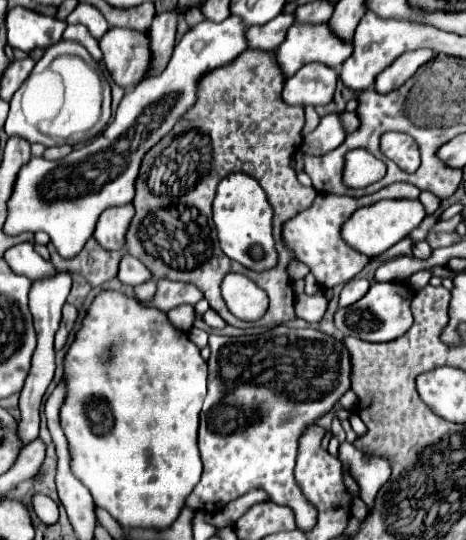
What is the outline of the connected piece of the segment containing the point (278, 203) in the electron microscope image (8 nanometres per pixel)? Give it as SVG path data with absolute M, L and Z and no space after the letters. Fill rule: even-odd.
M249 49L249 51L245 51L245 53L241 53L241 55L239 55L239 57L237 57L237 59L235 59L235 61L233 61L233 63L229 63L229 65L225 65L225 67L219 67L219 69L215 69L215 71L211 71L211 73L207 73L207 75L205 75L205 77L203 77L203 79L201 79L201 81L199 81L199 87L197 87L197 97L199 97L199 99L197 99L197 103L195 103L195 105L193 105L193 109L191 109L191 111L189 111L189 113L187 113L187 115L185 115L185 117L183 117L183 119L181 119L181 121L179 121L179 123L177 123L177 125L175 125L175 129L173 129L173 131L171 131L171 133L169 133L169 135L167 135L167 137L165 137L165 139L163 139L163 141L161 141L161 143L159 143L159 145L155 145L155 147L153 147L153 149L155 149L155 153L153 153L153 157L159 157L159 155L161 155L161 157L159 157L159 159L157 159L157 163L155 163L155 169L153 169L153 175L155 175L155 179L173 179L173 183L163 183L163 185L149 185L149 175L151 175L151 165L143 165L143 169L141 169L141 173L139 173L139 179L137 179L137 195L135 195L135 199L133 199L133 205L135 205L135 211L137 211L137 213L135 213L135 217L133 217L133 221L131 221L131 225L129 225L129 231L127 231L127 251L129 251L129 253L131 253L131 255L133 255L133 257L137 257L137 259L139 259L139 261L143 261L143 263L145 263L145 265L147 265L147 267L149 267L149 271L151 271L151 273L153 273L153 277L157 277L157 279L171 279L171 281L185 281L185 283L193 283L193 285L197 285L197 289L201 289L201 291L203 291L203 297L205 297L205 299L207 299L207 301L209 301L209 305L211 305L211 309L215 309L215 311L217 311L217 313L219 313L219 315L221 315L221 317L223 317L223 319L225 319L225 321L227 321L227 323L229 323L229 325L233 325L233 327L273 327L273 325L277 325L277 323L283 323L283 321L289 321L289 319L295 319L295 309L293 309L293 303L295 303L295 293L293 293L293 285L291 285L291 277L289 277L289 275L287 275L287 267L289 267L289 263L291 263L291 261L293 261L293 259L295 259L295 257L293 257L293 251L291 251L291 249L289 249L289 247L287 247L287 245L285 245L285 243L283 243L283 237L281 237L281 233L283 233L283 225L285 225L285 221L289 221L289 219L293 219L293 217L295 217L295 215L297 215L297 213L301 213L301 211L305 211L305 209L309 209L309 205L311 205L311 203L313 203L313 197L317 197L317 191L315 191L315 189L313 189L313 187L303 187L303 185L301 185L301 183L299 183L299 181L297 181L297 177L295 177L295 169L293 169L293 167L291 167L291 159L293 159L293 155L295 155L295 151L297 151L297 149L299 149L299 147L301 147L301 143L303 143L303 137L301 137L301 129L303 129L303 125L305 125L305 113L303 113L303 107L293 107L293 105L285 105L285 101L281 101L281 89L283 89L283 83L285 83L285 77L281 77L281 69L277 69L277 65L275 65L275 63L277 63L277 61L273 61L273 51L269 51L269 53L261 53L261 51L259 51L259 49ZM191 129L205 129L205 133L209 133L209 141L207 141L207 147L199 147L199 145L195 145L195 147L191 147L191 151L189 151L189 153L187 153L187 159L185 159L185 163L183 163L183 155L185 155L185 153L181 153L181 151L179 151L179 149L169 149L169 147L167 147L167 145L169 145L169 143L171 143L171 141L173 141L173 139L175 139L175 137L179 137L179 135L183 135L183 133L187 133L187 131L191 131ZM235 171L237 171L237 173L239 173L239 171L241 171L241 173L247 173L247 175L251 175L251 177L253 177L253 179L257 179L257 181L259 181L259 185L261 185L261 187L263 187L263 189L265 189L265 193L267 193L267 197L269 197L269 203L271 203L271 205L273 205L273 211L275 211L275 217L273 217L273 237L275 237L275 241L277 241L277 243L279 243L279 245L277 245L277 253L279 253L279 263L277 263L277 267L275 267L275 269L271 269L271 271L263 271L263 273L255 273L255 271L249 271L249 269L245 269L245 267L241 267L241 265L237 265L237 263L233 263L233 261L229 261L229 257L225 257L225 253L221 253L221 247L219 247L219 241L217 241L217 233L215 233L215 223L213 223L213 217L211 217L211 203L213 203L213 197L215 197L215 189L217 189L217 185L219 185L219 181L221 181L221 179L223 179L223 177L227 177L227 175L229 175L229 173L235 173ZM149 217L153 217L153 221L155 221L155 223L153 223L153 229L155 229L155 237L157 237L157 239L151 239L151 237L149 237L149 239L141 239L141 235L139 235L139 233L141 233L141 229L143 229L143 225L145 225L145 219L149 219ZM233 271L235 271L235 273L241 273L241 275L245 275L245 277L251 277L251 281L253 281L253 283L255 283L255 285L259 285L259 287L261 287L261 289L265 289L265 293L267 293L267 295L269 295L269 309L267 309L267 313L265 313L265 315L263 315L263 317L261 317L261 319L259 319L259 321L255 321L255 323L247 323L247 321L241 321L241 319L237 319L237 317L233 317L233 315L231 315L231 313L229 313L229 309L227 309L227 307L225 307L225 301L223 301L223 297L221 297L221 289L219 289L219 287L221 287L221 281L223 281L223 277L225 277L225 273L233 273Z

